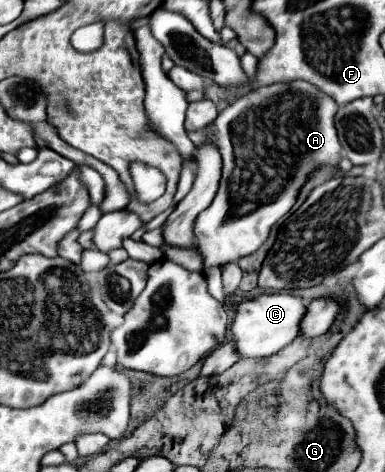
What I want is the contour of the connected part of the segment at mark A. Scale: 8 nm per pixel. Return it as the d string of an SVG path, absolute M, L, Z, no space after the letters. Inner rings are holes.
M296 80L290 84L272 84L252 90L222 110L208 126L188 132L188 138L196 148L208 142L216 144L224 162L220 192L216 194L216 200L210 204L210 208L198 216L194 226L196 250L202 256L204 272L212 266L226 266L240 260L242 256L256 252L266 242L270 228L294 206L298 190L306 182L308 174L322 164L338 164L340 142L334 128L336 110L338 106L332 98L324 96L324 92L318 92L318 88L312 88L312 84Z

